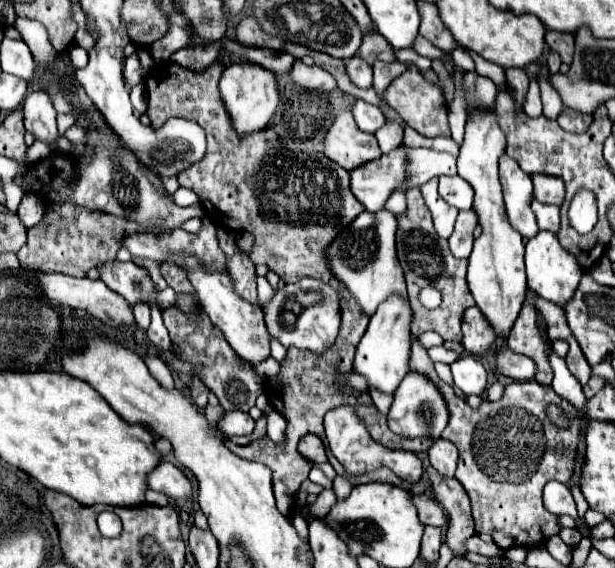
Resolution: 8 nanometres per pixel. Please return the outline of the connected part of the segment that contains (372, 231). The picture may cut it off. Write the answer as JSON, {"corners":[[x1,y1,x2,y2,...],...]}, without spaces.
{"corners":[[363,211,359,217,355,217,355,221,349,227,345,227,335,237,335,243,331,241,325,249,325,257,333,277,337,277,337,281,341,281,347,287,347,291,351,293,351,297,355,297,359,309,367,317,371,317,379,303,383,303,389,295,399,295,401,299,407,297,403,269,395,253,395,231,397,221,393,213]]}

